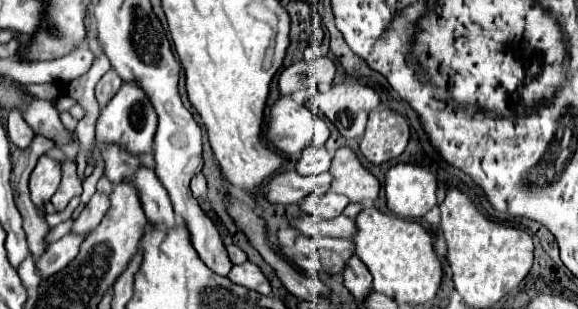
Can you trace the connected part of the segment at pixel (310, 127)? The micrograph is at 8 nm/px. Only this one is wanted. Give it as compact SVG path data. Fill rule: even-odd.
M281 97L271 107L267 135L271 143L291 157L299 157L313 143L315 121L305 105L297 105L291 97Z

